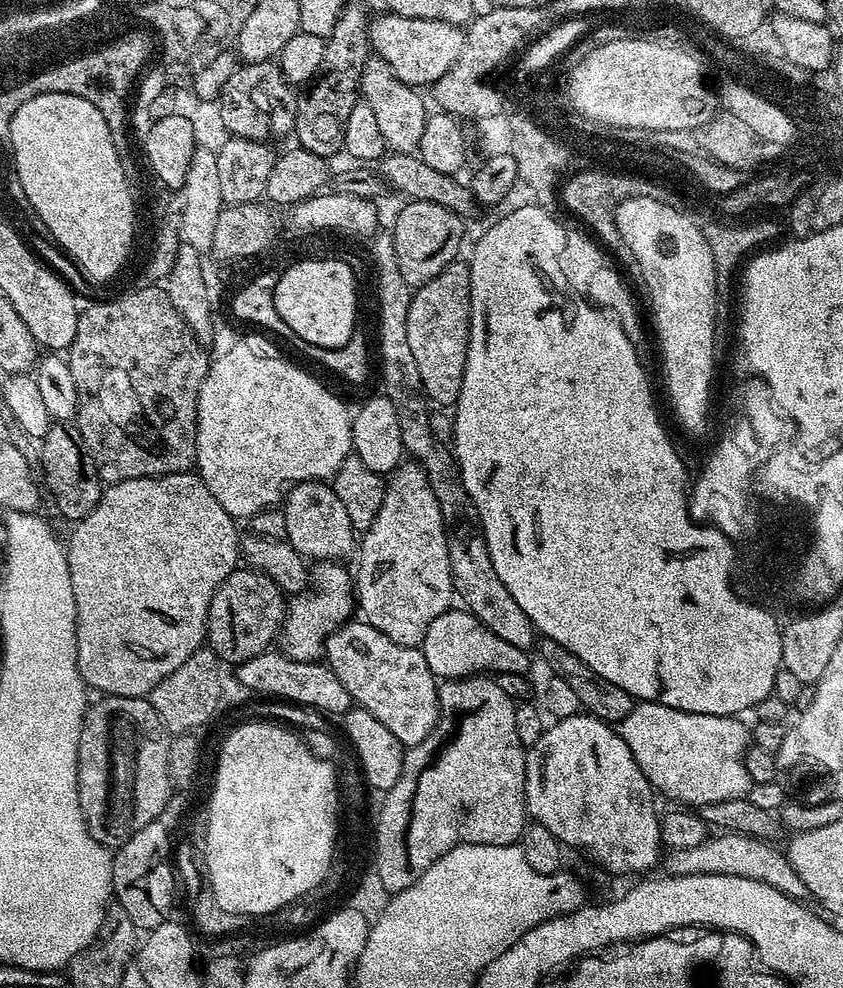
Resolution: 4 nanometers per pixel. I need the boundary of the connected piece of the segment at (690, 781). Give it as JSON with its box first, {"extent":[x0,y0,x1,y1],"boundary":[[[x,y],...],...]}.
{"extent":[618,702,753,806],"boundary":[[[640,702],[632,707],[626,718],[620,720],[618,731],[622,742],[630,746],[634,762],[638,762],[642,774],[646,774],[649,784],[661,797],[669,796],[670,799],[677,800],[680,803],[677,805],[680,806],[703,806],[726,802],[730,798],[745,798],[753,785],[744,765],[744,754],[750,747],[750,732],[746,724],[744,728],[742,721],[743,719],[735,716],[698,714],[665,704]]]}

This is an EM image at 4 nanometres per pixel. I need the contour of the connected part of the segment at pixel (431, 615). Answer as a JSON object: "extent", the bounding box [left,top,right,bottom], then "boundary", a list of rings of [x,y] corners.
{"extent":[354,463,454,648],"boundary":[[[401,463],[387,477],[382,506],[373,524],[362,533],[359,541],[359,556],[360,565],[356,572],[354,568],[354,596],[364,623],[374,626],[374,630],[382,630],[382,634],[398,642],[398,646],[415,648],[423,645],[426,630],[430,630],[430,622],[434,622],[438,614],[453,607],[454,589],[448,557],[448,529],[442,518],[442,510],[438,508],[438,498],[434,498],[434,490],[430,490],[430,482],[419,464]]]}

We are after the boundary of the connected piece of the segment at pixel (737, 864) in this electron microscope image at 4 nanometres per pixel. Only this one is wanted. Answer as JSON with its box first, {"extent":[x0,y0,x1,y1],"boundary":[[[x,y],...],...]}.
{"extent":[662,832,804,898],"boundary":[[[737,832],[709,834],[690,850],[671,850],[663,857],[662,868],[670,876],[730,874],[734,878],[754,878],[754,882],[766,882],[766,886],[774,886],[774,890],[786,894],[786,898],[804,896],[802,878],[798,878],[798,872],[781,849],[779,852],[768,840],[756,840]]]}

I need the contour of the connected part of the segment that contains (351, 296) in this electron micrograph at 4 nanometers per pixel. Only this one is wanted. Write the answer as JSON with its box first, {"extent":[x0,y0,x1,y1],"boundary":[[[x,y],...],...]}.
{"extent":[274,259,358,322],"boundary":[[[297,259],[287,265],[285,272],[278,279],[274,290],[274,306],[278,310],[282,322],[287,322],[287,320],[358,320],[356,292],[358,292],[358,285],[355,275],[345,262]]]}

